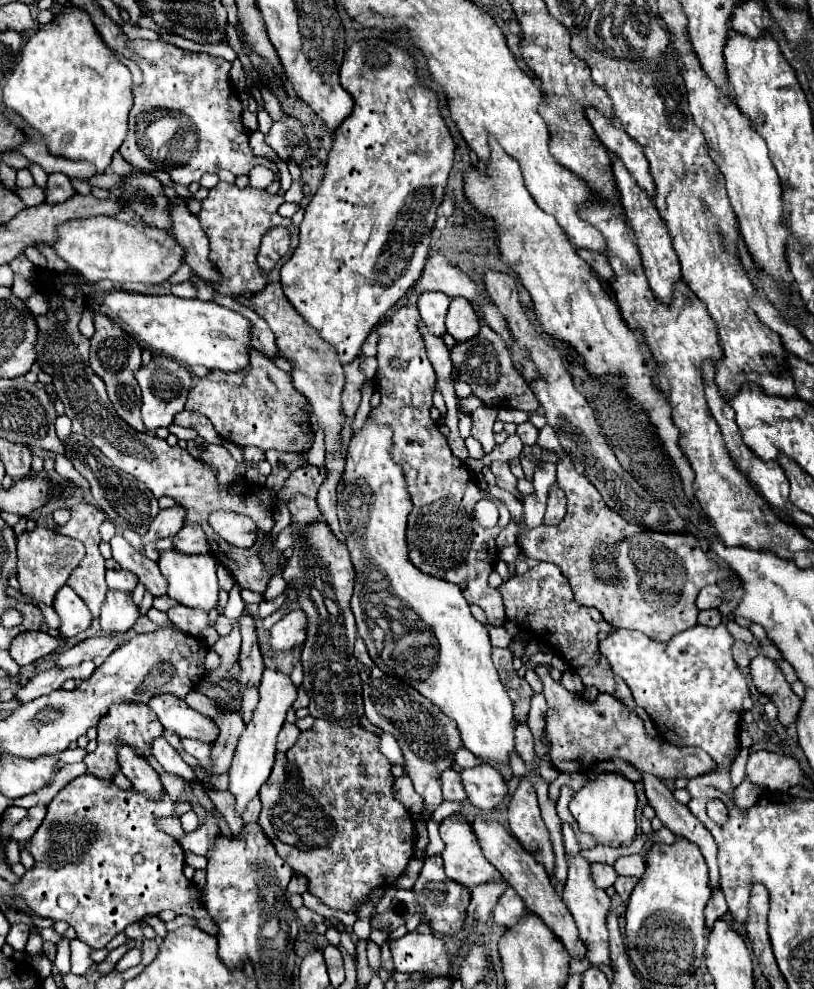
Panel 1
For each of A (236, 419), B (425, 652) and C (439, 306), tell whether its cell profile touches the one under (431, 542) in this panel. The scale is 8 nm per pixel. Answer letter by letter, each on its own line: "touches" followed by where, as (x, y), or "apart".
A: apart
B: touches (410, 512)
C: touches (419, 313)

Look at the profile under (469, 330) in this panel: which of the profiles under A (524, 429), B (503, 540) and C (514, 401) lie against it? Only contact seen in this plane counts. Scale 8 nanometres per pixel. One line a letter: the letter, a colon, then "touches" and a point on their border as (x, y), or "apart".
A: apart
B: apart
C: touches (473, 337)

